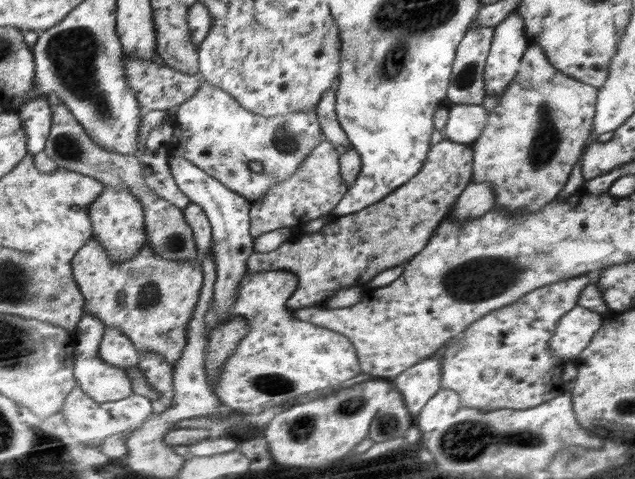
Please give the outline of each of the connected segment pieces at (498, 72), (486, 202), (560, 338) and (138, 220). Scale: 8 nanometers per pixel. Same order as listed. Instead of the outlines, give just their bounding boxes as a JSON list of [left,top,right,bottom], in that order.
[[483,11,528,96],[451,182,495,225],[548,304,602,366],[85,188,145,262]]

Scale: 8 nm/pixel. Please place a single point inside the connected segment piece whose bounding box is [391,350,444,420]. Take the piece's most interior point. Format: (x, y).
(417, 384)

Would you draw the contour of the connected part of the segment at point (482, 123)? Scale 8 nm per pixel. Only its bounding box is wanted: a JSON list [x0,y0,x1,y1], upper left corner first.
[445,104,489,145]

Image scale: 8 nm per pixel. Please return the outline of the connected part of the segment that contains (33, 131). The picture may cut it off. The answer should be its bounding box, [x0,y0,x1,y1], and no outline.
[16,98,53,156]

